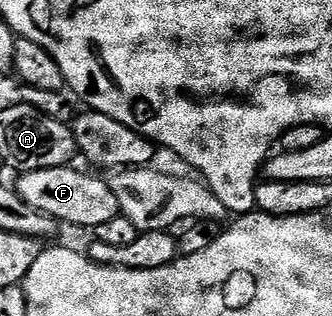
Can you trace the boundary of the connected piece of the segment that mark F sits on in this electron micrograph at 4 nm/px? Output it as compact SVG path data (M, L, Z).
M75 165L25 171L18 176L17 190L22 199L33 205L33 209L53 217L60 224L72 223L75 227L94 229L120 213L110 182L106 178L98 179L90 175L95 173L87 171L78 171Z

